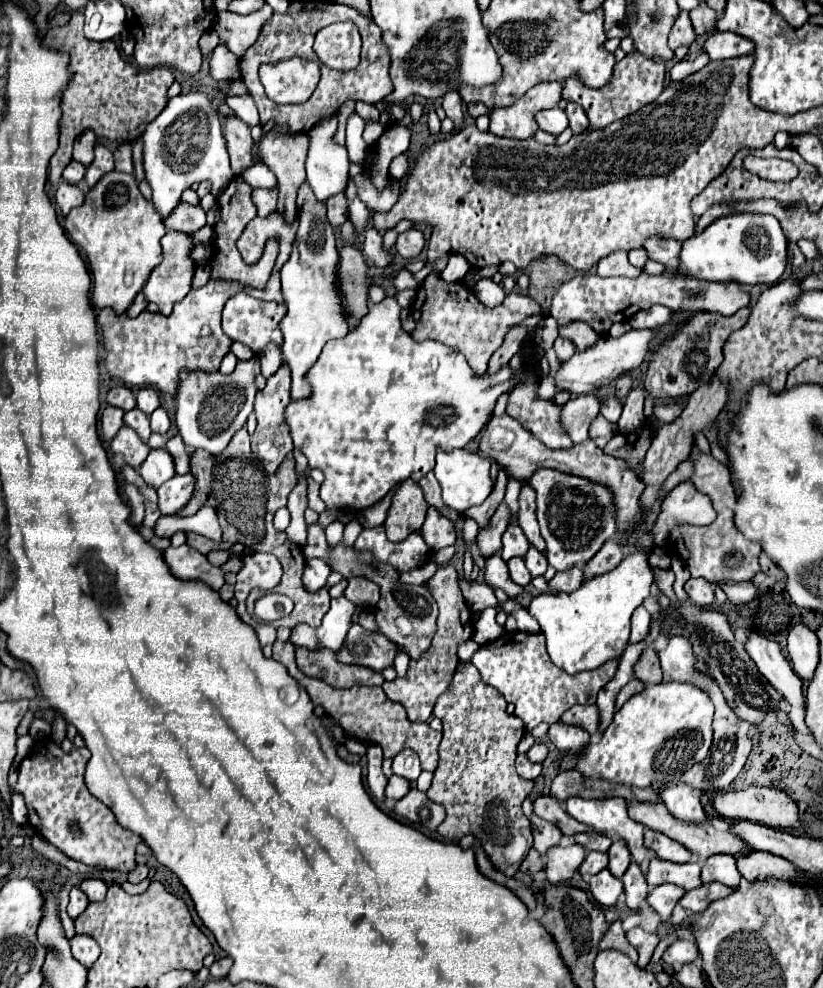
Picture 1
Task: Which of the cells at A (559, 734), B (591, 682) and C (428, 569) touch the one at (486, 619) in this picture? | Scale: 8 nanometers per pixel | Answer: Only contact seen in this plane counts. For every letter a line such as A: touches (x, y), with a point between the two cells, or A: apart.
A: apart
B: touches (498, 637)
C: apart

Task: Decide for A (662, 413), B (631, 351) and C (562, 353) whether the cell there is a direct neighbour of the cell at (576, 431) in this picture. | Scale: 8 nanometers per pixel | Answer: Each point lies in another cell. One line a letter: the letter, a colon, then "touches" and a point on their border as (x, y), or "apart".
A: apart
B: touches (584, 394)
C: apart

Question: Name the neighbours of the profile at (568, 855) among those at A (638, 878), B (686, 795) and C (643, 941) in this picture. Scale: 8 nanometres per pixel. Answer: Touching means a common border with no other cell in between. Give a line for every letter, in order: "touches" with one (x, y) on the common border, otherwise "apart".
A: apart
B: apart
C: apart

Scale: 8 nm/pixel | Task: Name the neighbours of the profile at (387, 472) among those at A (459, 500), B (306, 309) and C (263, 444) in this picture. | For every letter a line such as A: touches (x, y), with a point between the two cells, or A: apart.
A: touches (446, 450)
B: touches (312, 366)
C: touches (288, 424)

